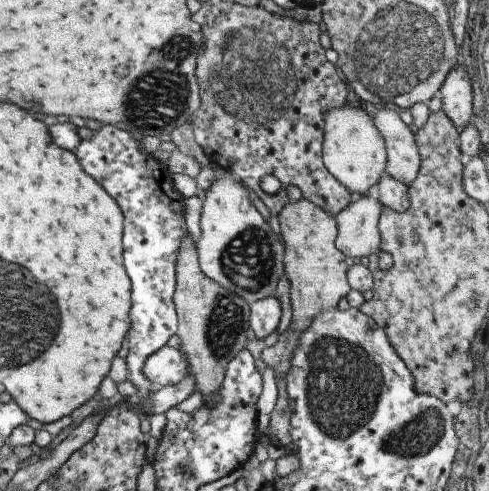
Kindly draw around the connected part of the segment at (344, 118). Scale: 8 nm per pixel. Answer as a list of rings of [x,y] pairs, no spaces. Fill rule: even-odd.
[[[343,104],[323,115],[322,162],[329,174],[354,197],[373,192],[386,165],[383,136],[377,132],[373,118],[359,107]]]

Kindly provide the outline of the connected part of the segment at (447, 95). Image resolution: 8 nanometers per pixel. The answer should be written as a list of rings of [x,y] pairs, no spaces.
[[[461,66],[455,70],[452,68],[451,72],[445,76],[436,96],[441,100],[440,110],[451,120],[451,124],[457,130],[471,122],[473,108],[469,76]]]

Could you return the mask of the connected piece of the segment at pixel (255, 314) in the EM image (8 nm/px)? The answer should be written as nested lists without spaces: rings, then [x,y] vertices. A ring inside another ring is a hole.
[[[275,297],[262,298],[248,304],[248,306],[250,308],[249,328],[257,340],[264,339],[279,324],[279,316],[281,316],[279,300]]]

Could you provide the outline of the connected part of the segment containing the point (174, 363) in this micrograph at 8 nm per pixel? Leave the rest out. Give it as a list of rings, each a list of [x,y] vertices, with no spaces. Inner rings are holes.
[[[163,346],[147,357],[141,368],[143,376],[149,380],[149,388],[156,391],[167,385],[177,384],[188,374],[187,360],[179,348]]]

